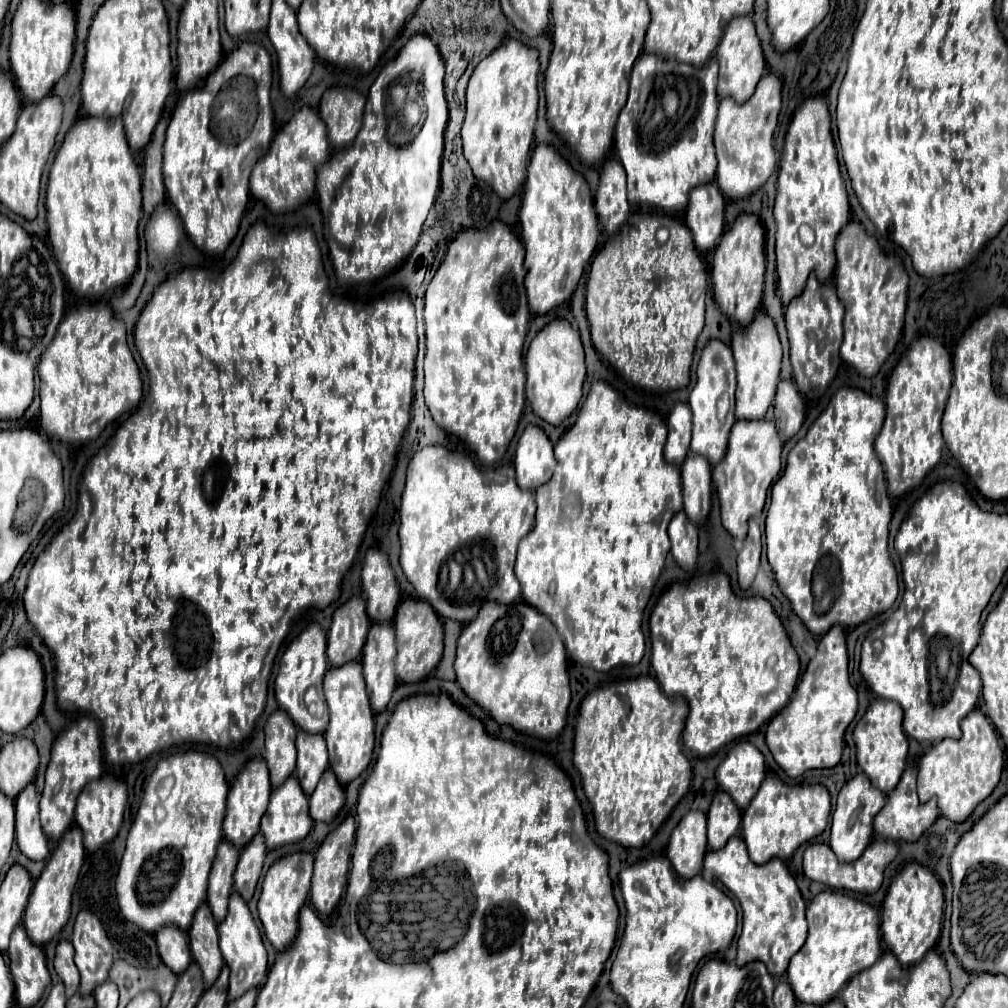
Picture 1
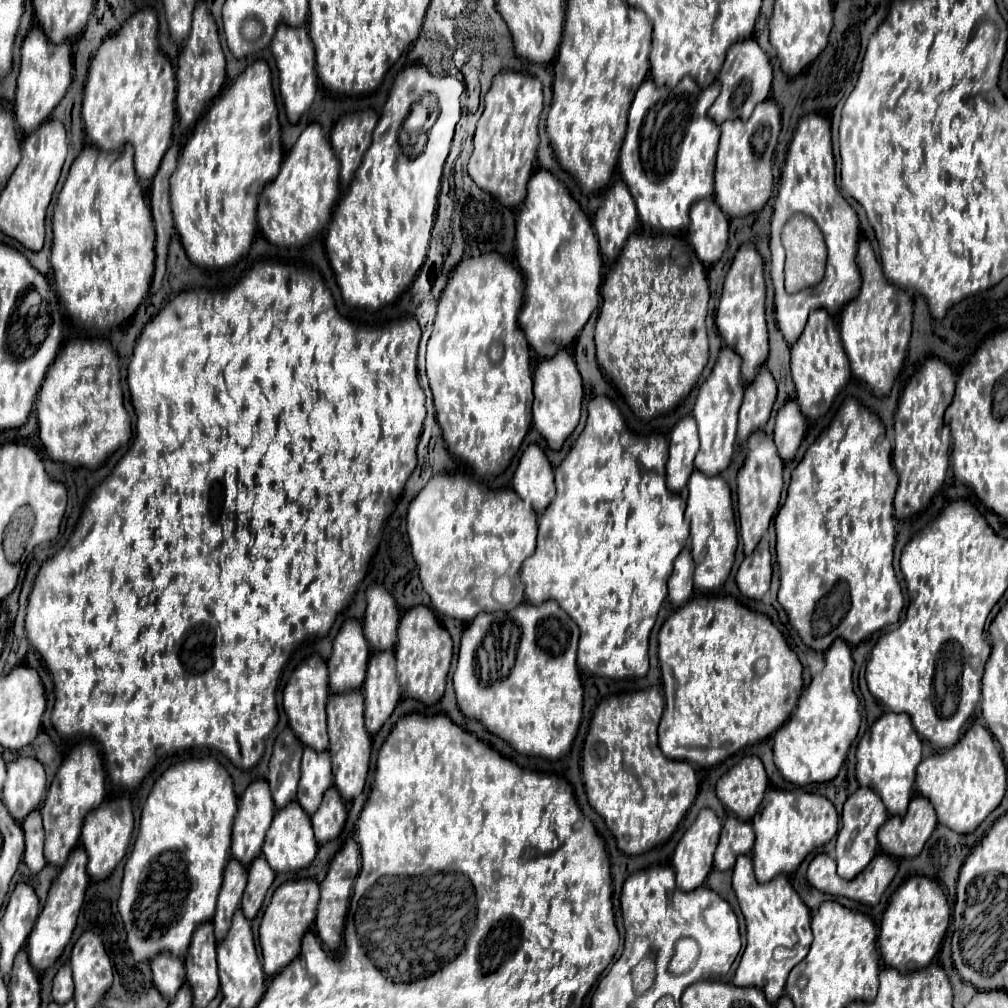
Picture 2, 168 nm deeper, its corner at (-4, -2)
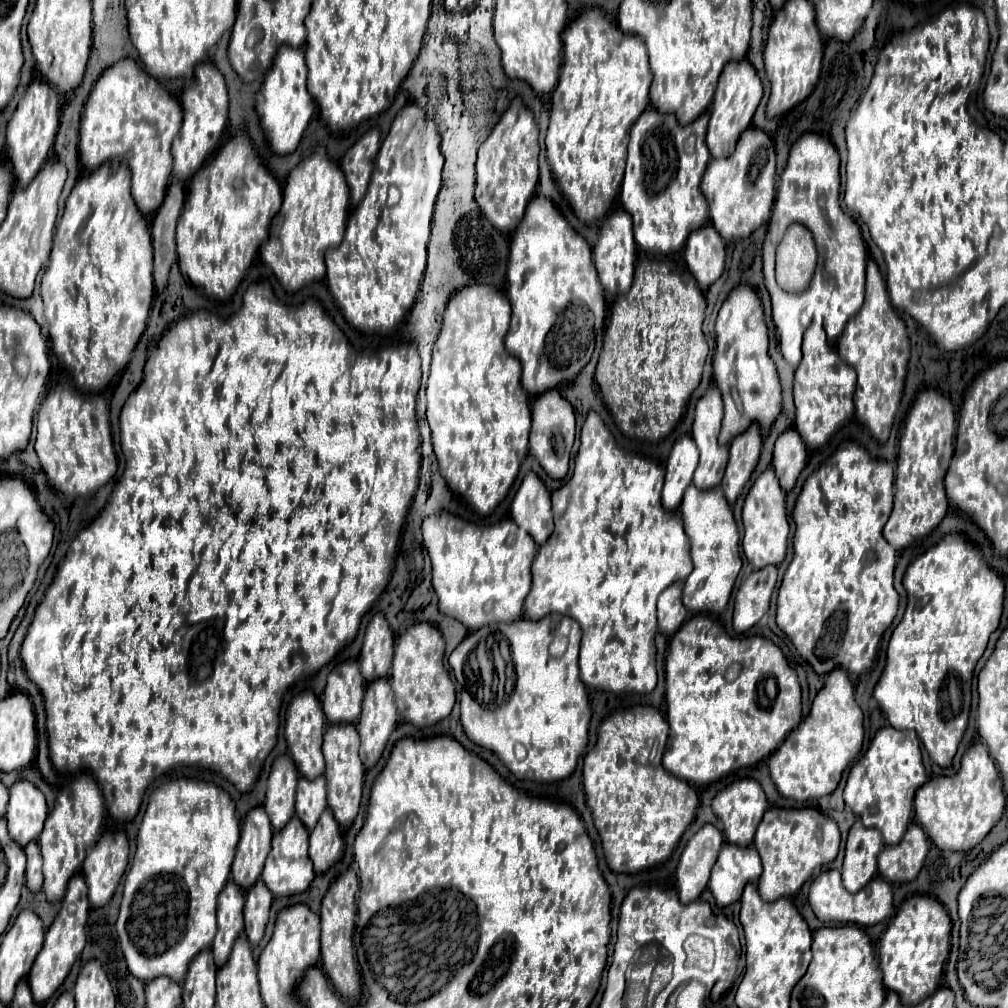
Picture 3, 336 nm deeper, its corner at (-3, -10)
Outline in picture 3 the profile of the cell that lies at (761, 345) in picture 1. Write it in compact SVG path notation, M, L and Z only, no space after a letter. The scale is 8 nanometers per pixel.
M752 424L744 434L736 436L736 440L732 442L726 474L722 480L722 492L728 504L734 504L736 498L740 496L752 470L756 468L760 448L762 448L762 438L756 424Z

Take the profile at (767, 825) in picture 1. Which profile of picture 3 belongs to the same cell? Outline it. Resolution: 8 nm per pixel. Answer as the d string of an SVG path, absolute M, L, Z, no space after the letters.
M770 808L766 810L756 830L754 848L758 850L764 866L762 878L758 882L758 892L762 900L774 902L778 898L794 896L818 866L826 866L838 856L840 830L832 818L824 816L816 808L802 810Z

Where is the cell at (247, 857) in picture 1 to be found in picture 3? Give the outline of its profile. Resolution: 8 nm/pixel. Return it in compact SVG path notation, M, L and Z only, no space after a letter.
M262 882L254 884L246 892L246 904L244 904L244 934L250 942L250 946L260 944L264 938L264 930L270 918L270 906L272 906L272 896L262 888Z

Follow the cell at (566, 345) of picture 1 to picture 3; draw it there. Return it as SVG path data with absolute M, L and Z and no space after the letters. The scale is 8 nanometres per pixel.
M546 392L546 396L538 396L532 404L532 430L530 430L530 454L540 462L542 470L552 480L562 480L568 474L570 450L574 444L574 428L576 418L568 400L562 398L560 392Z

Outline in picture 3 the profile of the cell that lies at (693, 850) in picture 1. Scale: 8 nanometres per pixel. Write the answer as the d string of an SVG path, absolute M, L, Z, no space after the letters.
M712 824L702 826L690 838L676 868L676 890L682 904L698 900L698 896L704 892L722 844L722 832Z

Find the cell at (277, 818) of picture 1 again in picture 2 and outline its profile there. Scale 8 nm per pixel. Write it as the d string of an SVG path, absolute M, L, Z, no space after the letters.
M293 800L285 808L275 812L271 828L269 828L265 844L263 844L263 856L267 858L269 866L275 872L291 872L291 870L307 868L313 862L315 854L317 854L317 840L315 840L315 834L313 834L311 818L301 808L301 804Z

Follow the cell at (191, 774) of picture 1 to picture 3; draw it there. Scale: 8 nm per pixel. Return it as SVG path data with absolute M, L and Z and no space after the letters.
M172 780L150 794L146 814L136 838L136 854L132 868L124 880L124 898L116 932L124 952L128 970L142 982L166 976L182 982L190 960L212 946L216 934L216 902L218 894L230 878L230 866L240 836L240 820L228 792L202 780Z

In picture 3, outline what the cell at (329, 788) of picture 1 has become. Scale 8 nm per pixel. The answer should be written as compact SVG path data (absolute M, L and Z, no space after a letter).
M326 810L318 826L310 832L310 860L314 864L314 872L324 874L342 858L342 854L342 832L338 824L334 824L334 816L330 816L330 810Z

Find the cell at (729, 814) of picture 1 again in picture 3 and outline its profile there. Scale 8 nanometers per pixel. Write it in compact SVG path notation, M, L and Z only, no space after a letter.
M724 844L720 854L718 854L718 860L712 868L712 876L710 876L710 882L708 882L708 890L712 892L714 900L716 900L716 906L718 908L726 908L734 902L740 900L742 896L742 890L746 884L750 882L758 882L760 880L760 874L762 874L762 862L760 862L760 856L756 852L754 846L736 846L736 844Z

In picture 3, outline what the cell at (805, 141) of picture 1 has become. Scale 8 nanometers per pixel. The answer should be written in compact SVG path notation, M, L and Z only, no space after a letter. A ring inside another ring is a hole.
M804 134L802 140L798 140L790 150L790 158L788 158L788 164L786 164L786 168L780 175L776 192L778 194L776 194L772 218L770 218L770 224L768 224L768 234L766 234L766 240L764 240L762 248L764 284L766 284L768 292L770 292L772 318L774 318L774 326L778 330L782 356L788 362L788 366L796 368L800 364L800 358L802 358L804 330L812 324L816 314L820 314L827 340L832 342L842 334L846 322L860 312L860 308L864 304L866 248L864 248L858 224L854 222L854 218L846 216L842 212L842 208L840 208L840 154L838 154L836 146L830 140L826 140L826 138L818 136L818 134ZM790 224L802 224L806 230L810 230L810 234L814 236L816 250L818 250L818 262L816 262L812 284L804 292L798 292L798 294L782 290L778 286L778 282L776 282L776 246L780 244L780 240L782 240L782 236L784 236L784 232L786 232L786 228Z

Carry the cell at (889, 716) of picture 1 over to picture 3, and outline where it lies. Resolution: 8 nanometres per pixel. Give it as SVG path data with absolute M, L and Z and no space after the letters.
M886 726L876 732L866 754L850 768L844 788L844 804L852 808L866 828L878 828L884 842L894 846L902 840L908 824L912 822L914 794L926 780L928 776L922 764L920 740L916 732Z

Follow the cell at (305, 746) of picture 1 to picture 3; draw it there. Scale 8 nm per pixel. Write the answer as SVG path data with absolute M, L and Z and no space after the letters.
M320 776L318 780L300 780L296 790L296 816L306 826L306 830L314 830L322 812L326 810L326 780Z

